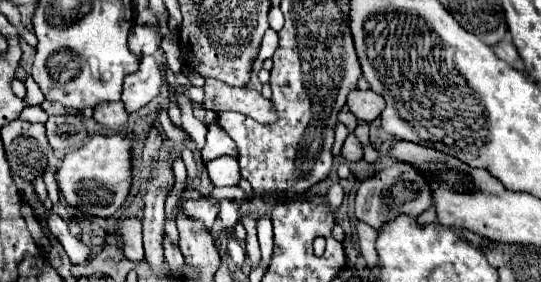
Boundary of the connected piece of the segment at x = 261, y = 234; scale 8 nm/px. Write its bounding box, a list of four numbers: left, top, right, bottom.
[258,216,272,266]

